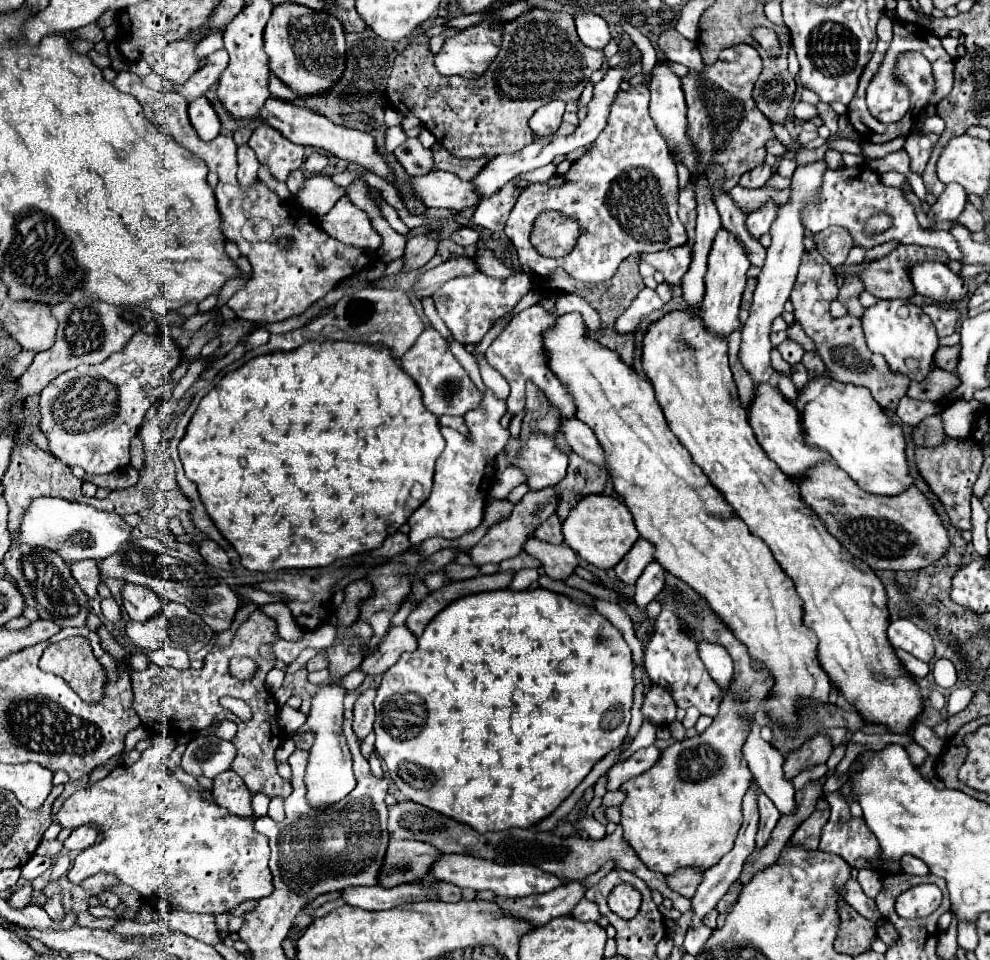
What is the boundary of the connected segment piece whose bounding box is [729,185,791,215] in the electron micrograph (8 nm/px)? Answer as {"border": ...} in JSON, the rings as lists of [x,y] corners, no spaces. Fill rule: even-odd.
{"border":[[[737,185],[729,191],[729,195],[733,195],[733,201],[741,207],[741,211],[745,211],[745,215],[749,215],[749,213],[753,213],[753,211],[757,211],[769,203],[773,203],[777,207],[789,203],[791,189],[779,191],[779,189],[771,189],[771,187],[761,187],[761,189],[751,191],[751,189]]]}

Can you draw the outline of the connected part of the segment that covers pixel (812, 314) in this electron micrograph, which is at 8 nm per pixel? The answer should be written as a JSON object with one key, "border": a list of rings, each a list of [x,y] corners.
{"border":[[[807,251],[801,257],[799,275],[795,281],[795,287],[791,291],[791,303],[795,307],[793,315],[801,329],[807,333],[807,337],[813,339],[825,367],[831,371],[831,379],[837,379],[839,383],[853,383],[859,387],[867,387],[873,395],[873,399],[889,413],[893,415],[899,399],[905,397],[909,389],[909,379],[905,375],[897,375],[889,369],[885,359],[881,355],[875,355],[869,351],[861,327],[861,319],[845,315],[845,317],[831,317],[829,303],[837,299],[837,285],[835,285],[835,271],[833,267],[817,253]]]}

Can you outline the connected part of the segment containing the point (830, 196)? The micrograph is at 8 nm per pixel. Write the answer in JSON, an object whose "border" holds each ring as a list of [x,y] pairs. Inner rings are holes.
{"border":[[[857,165],[857,167],[843,167],[843,169],[827,169],[823,175],[823,183],[821,183],[821,191],[819,191],[819,203],[809,203],[805,205],[803,213],[801,213],[801,221],[803,225],[811,231],[811,233],[819,233],[831,225],[843,227],[851,233],[853,237],[853,245],[855,247],[863,247],[863,249],[871,249],[875,245],[881,245],[885,241],[897,239],[899,243],[905,245],[921,245],[921,247],[939,247],[943,249],[953,261],[963,263],[963,253],[955,241],[955,237],[947,231],[923,231],[917,223],[915,217],[915,207],[905,199],[901,189],[895,187],[885,187],[881,183],[881,177],[877,171],[873,171],[869,165]],[[879,211],[887,211],[889,215],[893,215],[893,227],[881,235],[875,237],[867,237],[863,233],[863,225],[865,221]]]}

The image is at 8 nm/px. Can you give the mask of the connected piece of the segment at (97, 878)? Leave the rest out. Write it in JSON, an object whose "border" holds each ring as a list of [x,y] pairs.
{"border":[[[98,873],[87,879],[85,879],[81,886],[94,897],[98,897],[99,894],[111,887],[119,885],[119,879],[115,875]]]}

